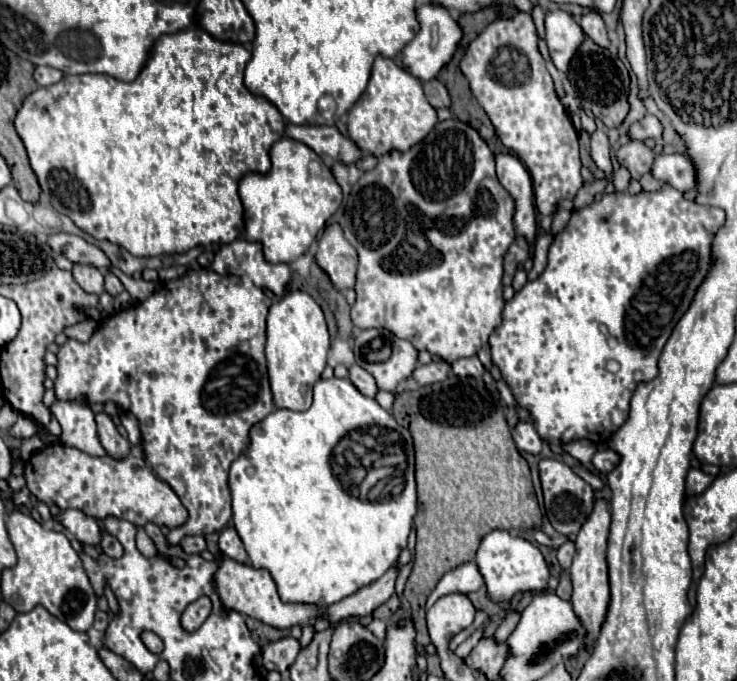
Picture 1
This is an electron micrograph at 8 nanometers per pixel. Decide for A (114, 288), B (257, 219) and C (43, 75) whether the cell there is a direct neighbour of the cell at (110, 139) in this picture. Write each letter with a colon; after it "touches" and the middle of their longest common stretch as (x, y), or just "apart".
A: apart
B: touches (253, 172)
C: touches (53, 83)

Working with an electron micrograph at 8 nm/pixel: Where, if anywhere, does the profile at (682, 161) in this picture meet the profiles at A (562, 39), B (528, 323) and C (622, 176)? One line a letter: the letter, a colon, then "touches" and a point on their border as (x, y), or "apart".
A: apart
B: touches (673, 187)
C: apart

